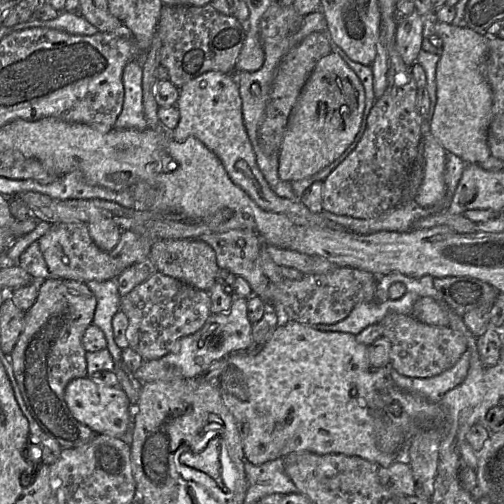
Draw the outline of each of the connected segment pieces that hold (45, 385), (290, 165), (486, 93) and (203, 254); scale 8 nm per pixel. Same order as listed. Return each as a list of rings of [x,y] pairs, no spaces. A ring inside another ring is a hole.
[[[44,279],[36,302],[26,312],[24,329],[11,353],[14,374],[28,409],[43,431],[53,436],[63,449],[83,446],[99,434],[73,415],[65,399],[65,389],[72,380],[89,376],[82,338],[93,323],[96,306],[97,299],[85,281]]]
[[[334,52],[321,58],[290,112],[279,155],[280,179],[291,183],[302,180],[316,174],[339,158],[358,134],[364,110],[365,90],[356,73]]]
[[[436,14],[434,32],[441,37],[443,46],[436,69],[437,103],[430,131],[447,153],[454,154],[466,164],[479,165],[491,157],[487,136],[492,118],[493,96],[482,73],[482,64],[487,53],[486,33],[441,22]]]
[[[159,239],[152,246],[149,258],[157,271],[201,290],[208,291],[218,280],[219,266],[213,248],[199,239]]]

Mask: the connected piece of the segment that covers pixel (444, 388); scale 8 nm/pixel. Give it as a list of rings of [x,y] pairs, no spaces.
[[[466,351],[457,363],[441,374],[428,378],[415,378],[399,374],[390,368],[390,377],[398,388],[432,401],[441,401],[442,396],[459,385],[466,377],[470,364],[470,353]]]

